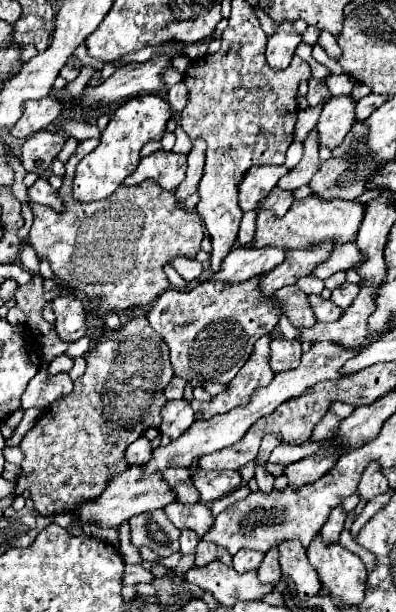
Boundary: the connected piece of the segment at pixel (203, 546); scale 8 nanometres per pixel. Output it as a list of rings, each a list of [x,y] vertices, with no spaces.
[[[199,541],[197,545],[197,553],[195,553],[195,565],[197,567],[203,567],[211,561],[223,561],[227,565],[231,565],[231,555],[227,553],[227,549],[215,545],[215,543],[209,543],[209,541]]]

